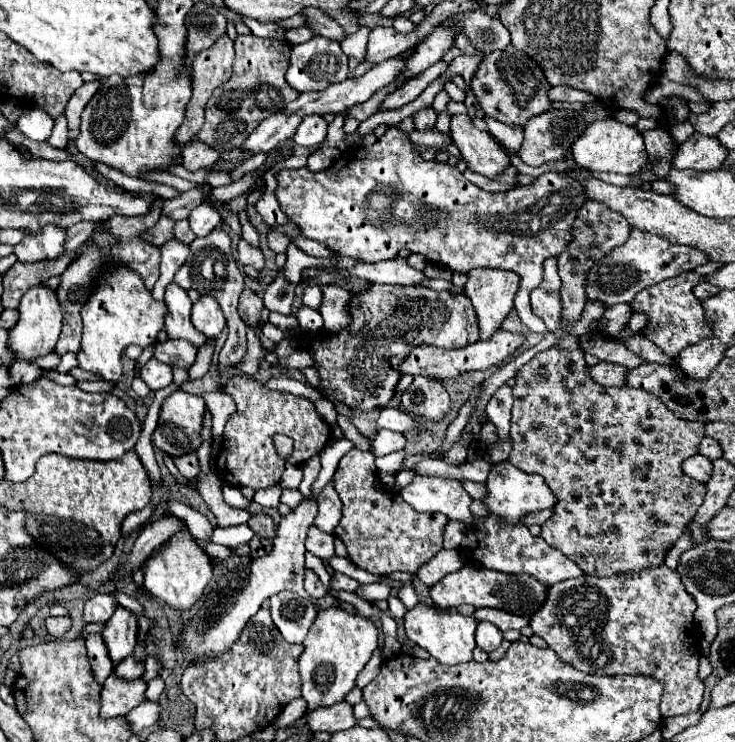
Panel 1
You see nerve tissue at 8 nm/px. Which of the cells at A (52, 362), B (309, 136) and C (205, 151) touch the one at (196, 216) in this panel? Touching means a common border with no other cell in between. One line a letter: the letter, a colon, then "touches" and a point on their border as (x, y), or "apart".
A: apart
B: apart
C: apart

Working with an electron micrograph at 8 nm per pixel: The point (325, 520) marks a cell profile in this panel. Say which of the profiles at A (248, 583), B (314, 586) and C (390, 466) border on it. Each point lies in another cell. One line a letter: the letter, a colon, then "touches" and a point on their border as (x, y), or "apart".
A: touches (317, 511)
B: apart
C: apart

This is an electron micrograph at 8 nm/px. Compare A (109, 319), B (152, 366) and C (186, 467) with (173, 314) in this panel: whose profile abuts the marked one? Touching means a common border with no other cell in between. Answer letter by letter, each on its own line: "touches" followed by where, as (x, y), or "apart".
A: touches (164, 315)
B: apart
C: apart

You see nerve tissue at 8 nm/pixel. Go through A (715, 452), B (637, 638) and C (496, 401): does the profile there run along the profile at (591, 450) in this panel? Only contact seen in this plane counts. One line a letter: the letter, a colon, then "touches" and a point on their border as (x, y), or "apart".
A: touches (698, 444)
B: touches (623, 573)
C: touches (511, 413)

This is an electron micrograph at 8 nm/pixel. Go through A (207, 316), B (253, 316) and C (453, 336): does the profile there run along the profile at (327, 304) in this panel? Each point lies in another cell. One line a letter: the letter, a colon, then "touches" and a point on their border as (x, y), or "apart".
A: apart
B: apart
C: touches (347, 315)

